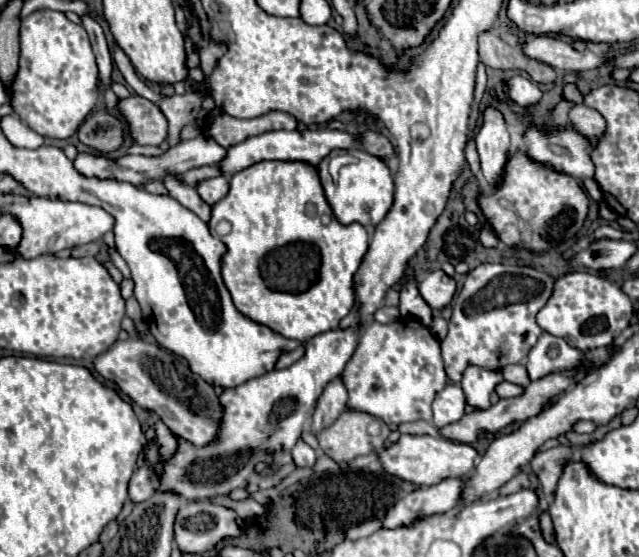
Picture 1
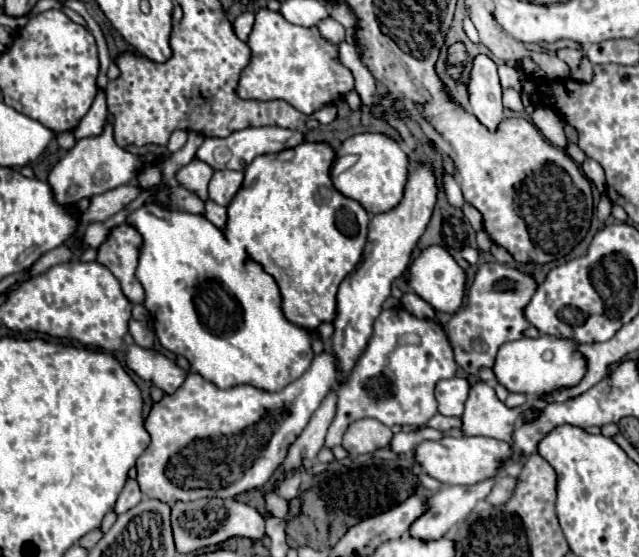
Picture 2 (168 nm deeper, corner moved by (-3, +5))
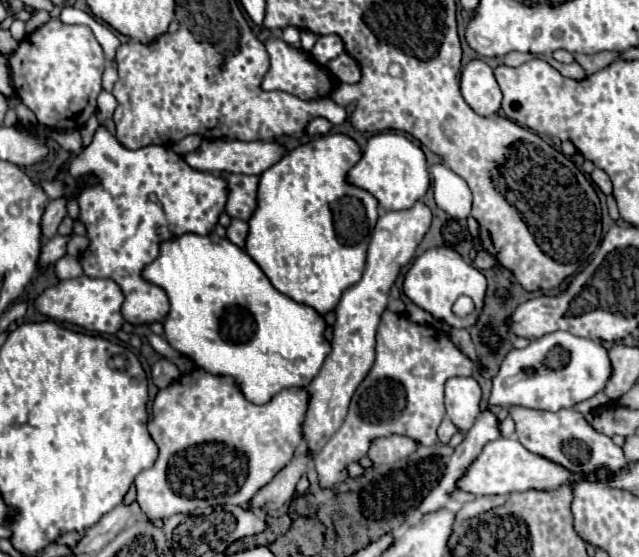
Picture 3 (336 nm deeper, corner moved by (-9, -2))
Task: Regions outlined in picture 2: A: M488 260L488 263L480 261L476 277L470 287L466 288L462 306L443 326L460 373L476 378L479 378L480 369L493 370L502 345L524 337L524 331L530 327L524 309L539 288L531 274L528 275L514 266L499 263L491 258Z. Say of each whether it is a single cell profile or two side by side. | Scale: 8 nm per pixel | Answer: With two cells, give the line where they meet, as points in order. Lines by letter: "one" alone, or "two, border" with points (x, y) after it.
A: one

